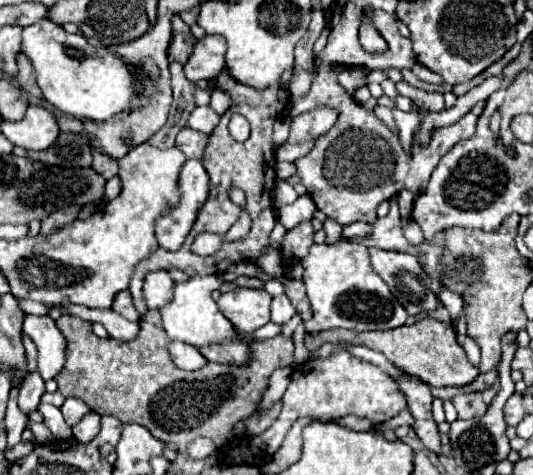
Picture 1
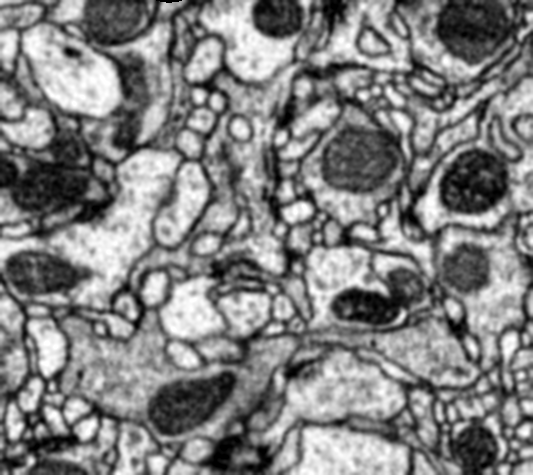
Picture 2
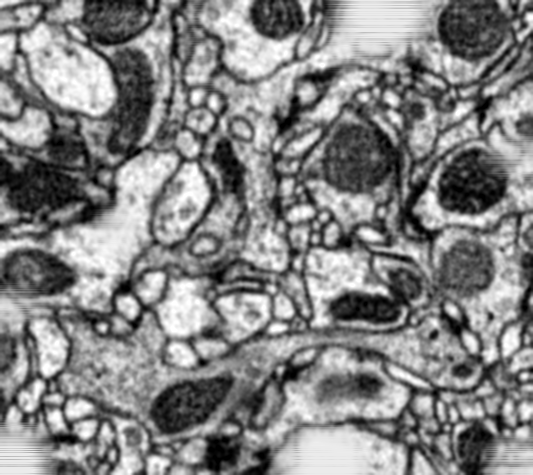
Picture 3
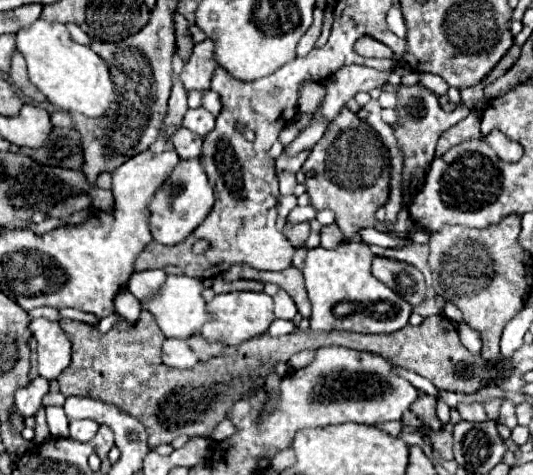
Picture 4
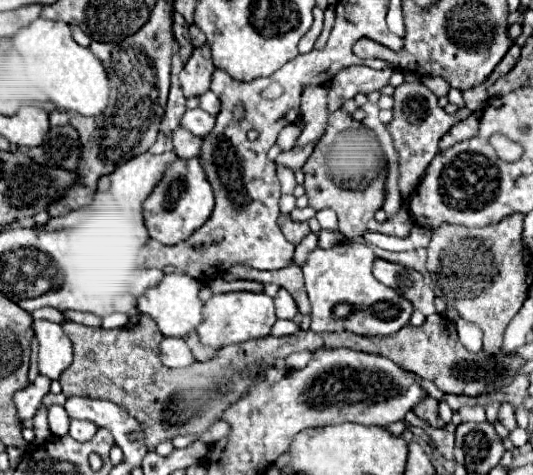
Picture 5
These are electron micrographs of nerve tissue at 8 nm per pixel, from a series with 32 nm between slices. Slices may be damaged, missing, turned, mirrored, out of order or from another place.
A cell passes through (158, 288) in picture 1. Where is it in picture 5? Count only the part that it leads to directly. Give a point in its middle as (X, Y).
(139, 280)

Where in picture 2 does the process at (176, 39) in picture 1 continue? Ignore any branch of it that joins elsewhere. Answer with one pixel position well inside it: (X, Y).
(184, 42)

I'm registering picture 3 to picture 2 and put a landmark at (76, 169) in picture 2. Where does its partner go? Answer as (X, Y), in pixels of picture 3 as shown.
(76, 169)

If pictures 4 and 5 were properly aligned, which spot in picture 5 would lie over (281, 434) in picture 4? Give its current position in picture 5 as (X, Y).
(281, 434)

